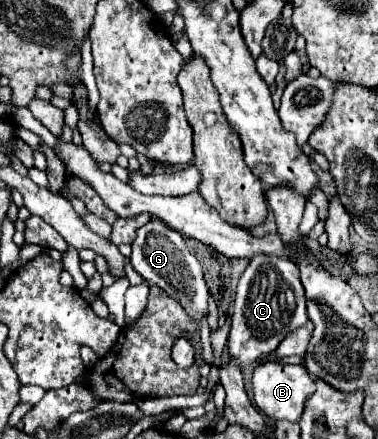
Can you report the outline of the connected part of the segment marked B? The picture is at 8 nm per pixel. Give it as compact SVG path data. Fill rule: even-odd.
M264 362L254 368L252 376L252 392L254 392L254 402L256 406L272 420L290 420L298 422L302 412L304 412L304 402L310 394L314 394L316 384L306 374L304 366L290 366L290 364L280 364L280 362Z

